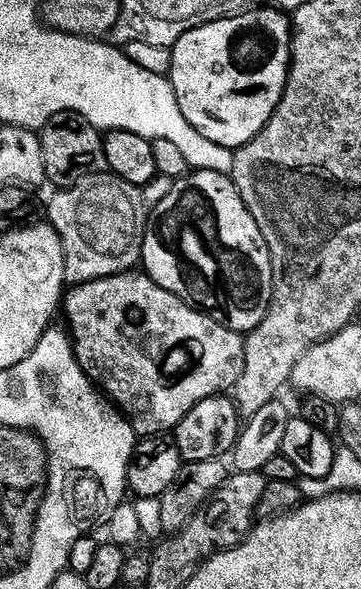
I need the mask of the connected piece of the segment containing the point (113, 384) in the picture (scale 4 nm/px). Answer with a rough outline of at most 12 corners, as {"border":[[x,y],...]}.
{"border":[[142,269],[72,285],[77,364],[136,435],[230,391],[244,335]]}

